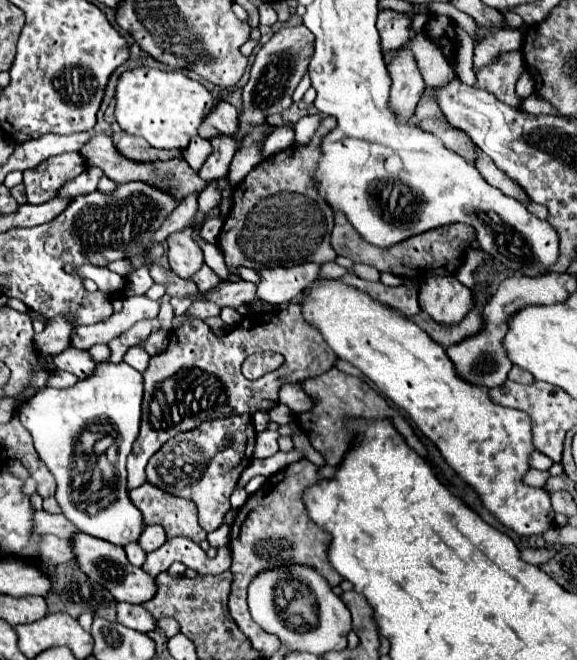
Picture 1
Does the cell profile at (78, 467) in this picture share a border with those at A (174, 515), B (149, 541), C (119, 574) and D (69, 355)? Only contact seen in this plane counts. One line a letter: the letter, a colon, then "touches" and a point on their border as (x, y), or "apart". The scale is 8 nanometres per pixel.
A: touches (136, 507)
B: touches (140, 533)
C: touches (101, 538)
D: touches (90, 374)

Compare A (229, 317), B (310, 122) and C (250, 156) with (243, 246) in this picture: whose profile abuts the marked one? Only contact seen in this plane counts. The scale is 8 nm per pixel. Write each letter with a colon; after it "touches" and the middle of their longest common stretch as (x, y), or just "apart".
A: apart
B: touches (312, 135)
C: touches (248, 173)

